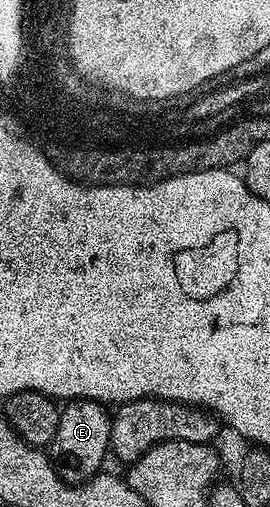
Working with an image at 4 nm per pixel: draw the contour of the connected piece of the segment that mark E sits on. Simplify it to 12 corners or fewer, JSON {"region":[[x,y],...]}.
{"region":[[61,406],[48,453],[62,480],[83,485],[111,452],[111,410]]}

